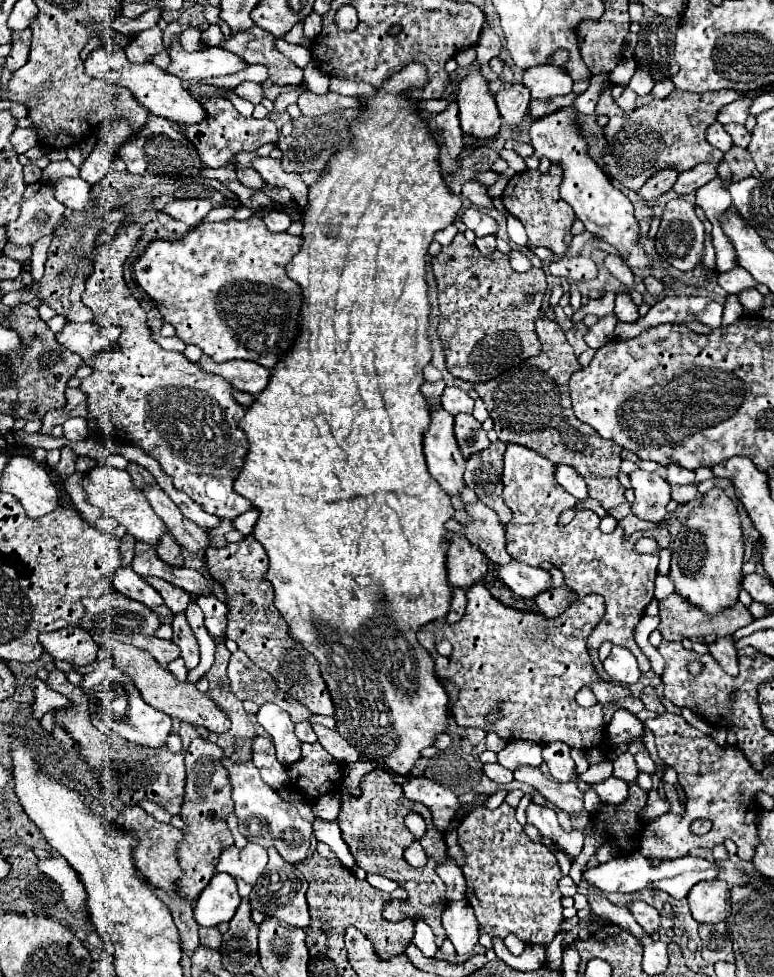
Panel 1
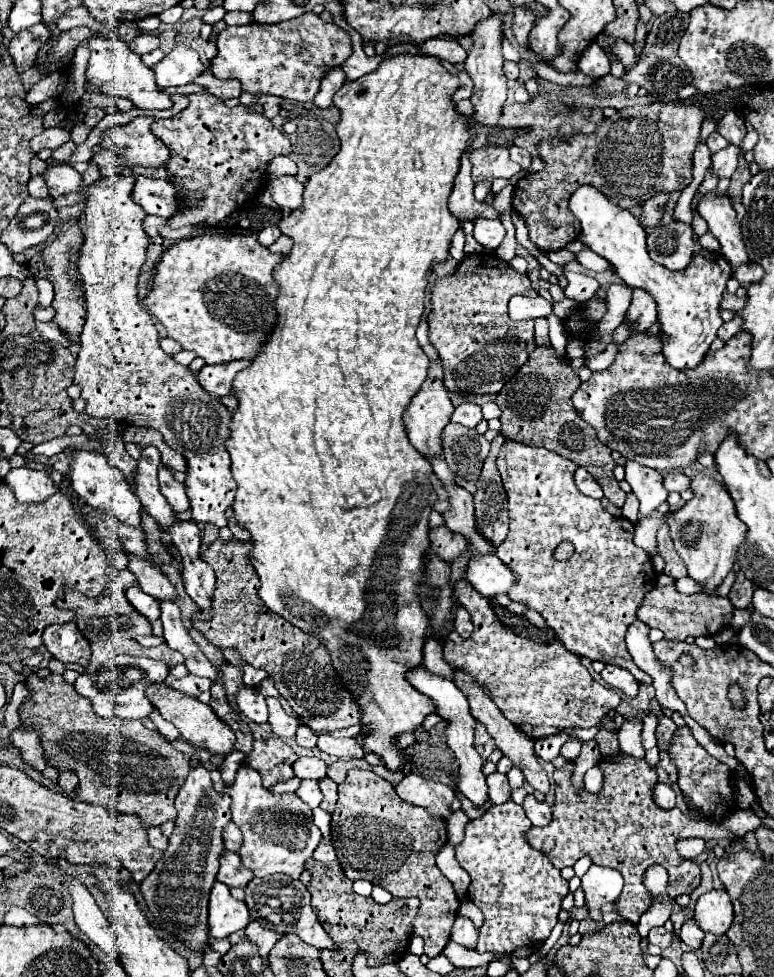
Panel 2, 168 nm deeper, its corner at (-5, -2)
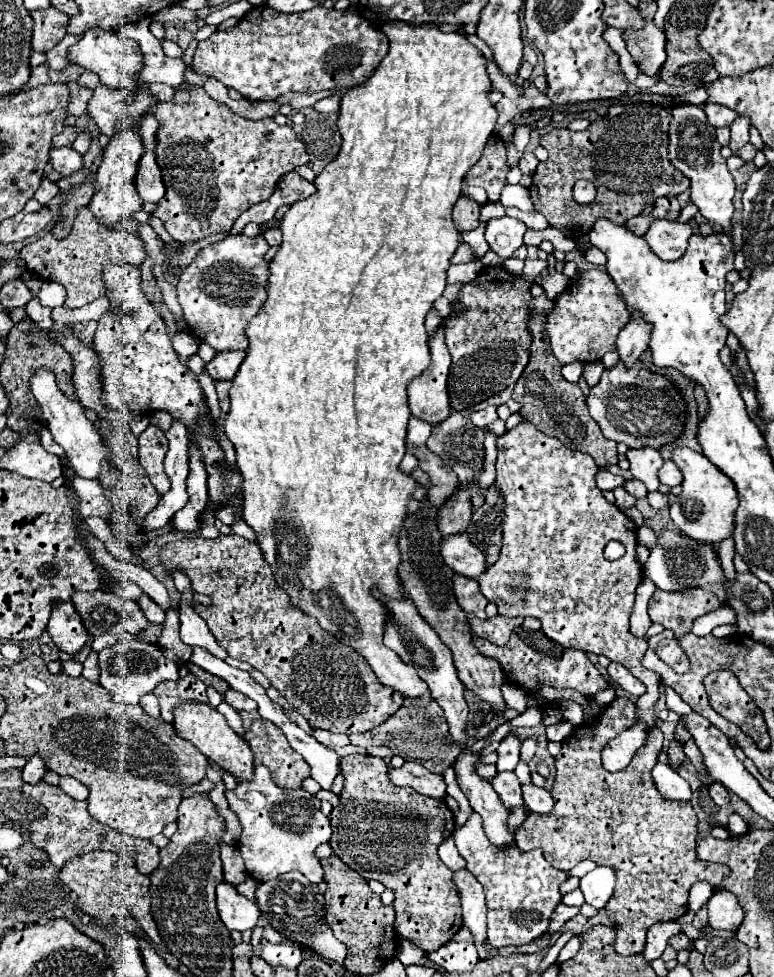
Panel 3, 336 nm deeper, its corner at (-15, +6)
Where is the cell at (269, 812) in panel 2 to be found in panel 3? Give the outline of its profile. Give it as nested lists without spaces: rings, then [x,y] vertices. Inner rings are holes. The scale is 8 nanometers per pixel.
[[[258,765],[254,769],[254,779],[248,783],[238,783],[234,791],[226,793],[230,809],[240,817],[242,837],[238,849],[244,857],[248,875],[260,879],[260,883],[276,879],[288,871],[300,871],[310,883],[322,881],[320,861],[314,857],[314,849],[326,843],[332,835],[328,817],[320,811],[320,801],[304,789],[280,789],[274,785],[268,767]]]

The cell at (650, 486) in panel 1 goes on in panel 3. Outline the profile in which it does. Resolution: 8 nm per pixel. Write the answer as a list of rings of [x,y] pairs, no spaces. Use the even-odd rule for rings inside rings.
[[[642,447],[642,449],[628,449],[626,459],[630,463],[630,473],[634,479],[642,481],[648,491],[658,491],[660,481],[656,481],[656,471],[662,467],[664,459],[654,447]]]

